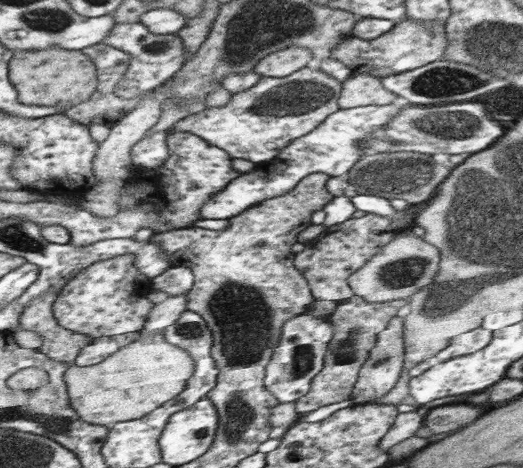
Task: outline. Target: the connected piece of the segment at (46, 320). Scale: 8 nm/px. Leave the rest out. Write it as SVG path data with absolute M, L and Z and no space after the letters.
M56 288L34 299L22 314L20 323L22 323L21 328L38 332L44 337L45 342L40 349L42 353L46 353L56 361L71 364L76 363L81 353L92 345L96 338L66 329L58 321L54 307L60 295L60 288Z

